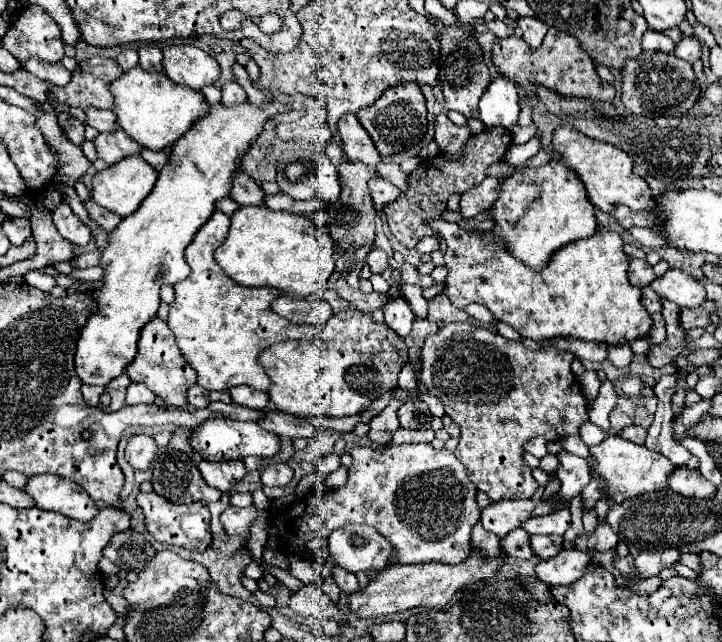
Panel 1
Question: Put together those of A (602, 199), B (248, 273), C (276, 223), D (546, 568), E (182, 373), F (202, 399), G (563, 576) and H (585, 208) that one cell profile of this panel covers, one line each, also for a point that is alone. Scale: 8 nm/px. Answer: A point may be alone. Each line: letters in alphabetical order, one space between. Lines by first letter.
A
B C
D G
E
F
H

